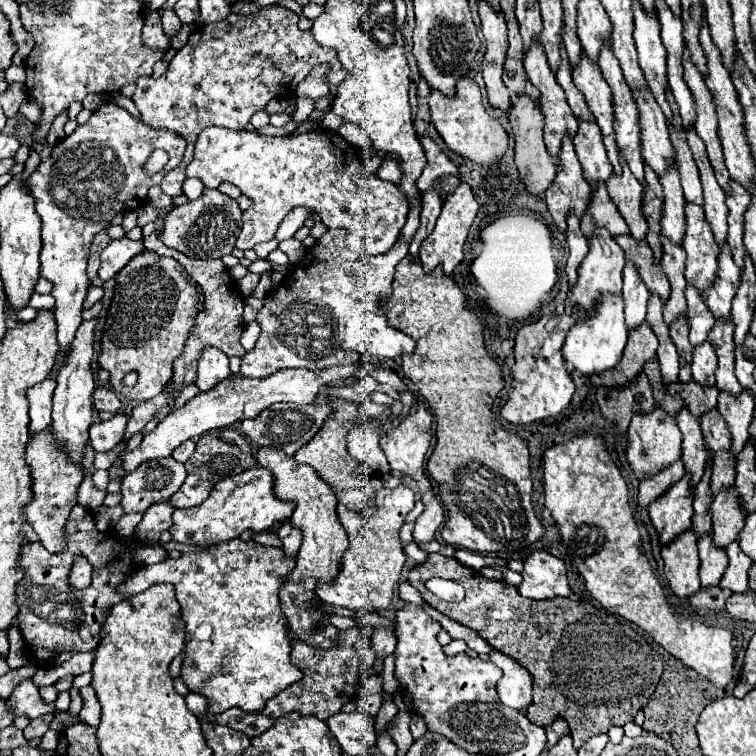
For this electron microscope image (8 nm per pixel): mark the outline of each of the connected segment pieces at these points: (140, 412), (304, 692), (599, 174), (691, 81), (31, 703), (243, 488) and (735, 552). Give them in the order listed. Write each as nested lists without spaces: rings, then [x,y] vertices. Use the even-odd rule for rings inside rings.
[[[160,393],[156,395],[154,399],[142,403],[142,405],[136,405],[130,419],[128,419],[128,425],[126,425],[126,433],[124,433],[124,439],[132,437],[134,433],[142,431],[142,427],[152,419],[152,415],[156,415],[162,407],[168,405],[168,395],[166,393]]]
[[[350,627],[346,631],[338,631],[338,643],[332,645],[330,649],[312,647],[310,643],[296,639],[290,629],[288,629],[288,637],[292,643],[292,653],[290,653],[292,663],[302,671],[304,677],[300,681],[292,683],[290,687],[286,687],[284,691],[280,691],[278,695],[274,695],[272,699],[268,699],[266,707],[262,711],[248,713],[248,711],[242,711],[240,707],[232,707],[232,709],[216,715],[216,723],[228,725],[236,731],[242,731],[248,737],[258,737],[266,729],[270,729],[276,719],[280,719],[292,711],[296,711],[300,715],[314,715],[314,717],[326,721],[330,715],[340,713],[344,703],[348,703],[356,697],[358,677],[360,677],[360,661],[364,657],[366,657],[366,661],[374,659],[372,639],[368,639],[364,627]]]
[[[580,121],[578,135],[574,137],[574,147],[584,169],[584,177],[594,189],[614,173],[610,161],[606,159],[602,133],[598,131],[596,123]]]
[[[686,49],[686,55],[684,55],[684,67],[686,67],[686,83],[694,95],[694,101],[696,101],[696,113],[698,113],[698,119],[696,119],[696,133],[698,137],[704,141],[706,145],[706,151],[708,151],[708,159],[714,167],[714,173],[716,173],[716,179],[720,183],[720,187],[724,191],[730,191],[730,175],[726,171],[726,165],[724,165],[724,153],[722,153],[722,143],[718,139],[718,117],[716,117],[716,107],[714,107],[714,101],[712,101],[712,95],[710,95],[710,89],[706,87],[700,71],[690,63],[690,51]]]
[[[30,677],[24,679],[20,685],[16,685],[16,689],[6,701],[6,707],[14,717],[30,717],[30,719],[56,711],[54,703],[46,705],[42,701],[42,697],[38,695],[38,687],[32,683]]]
[[[252,467],[248,471],[242,471],[240,475],[218,481],[204,503],[200,503],[198,507],[174,511],[172,527],[170,527],[172,539],[178,543],[186,543],[186,545],[206,547],[206,545],[216,545],[216,543],[240,537],[246,529],[264,531],[264,529],[272,527],[274,523],[288,521],[294,511],[294,505],[274,499],[272,481],[274,481],[272,475],[268,471],[264,471],[262,467]],[[236,479],[240,479],[240,481],[250,479],[250,481],[236,487]]]
[[[738,541],[732,543],[730,547],[726,547],[726,553],[730,557],[730,565],[722,577],[720,587],[722,589],[730,589],[732,593],[744,593],[748,591],[748,571],[752,567],[750,559],[746,559],[746,555],[742,555]]]

